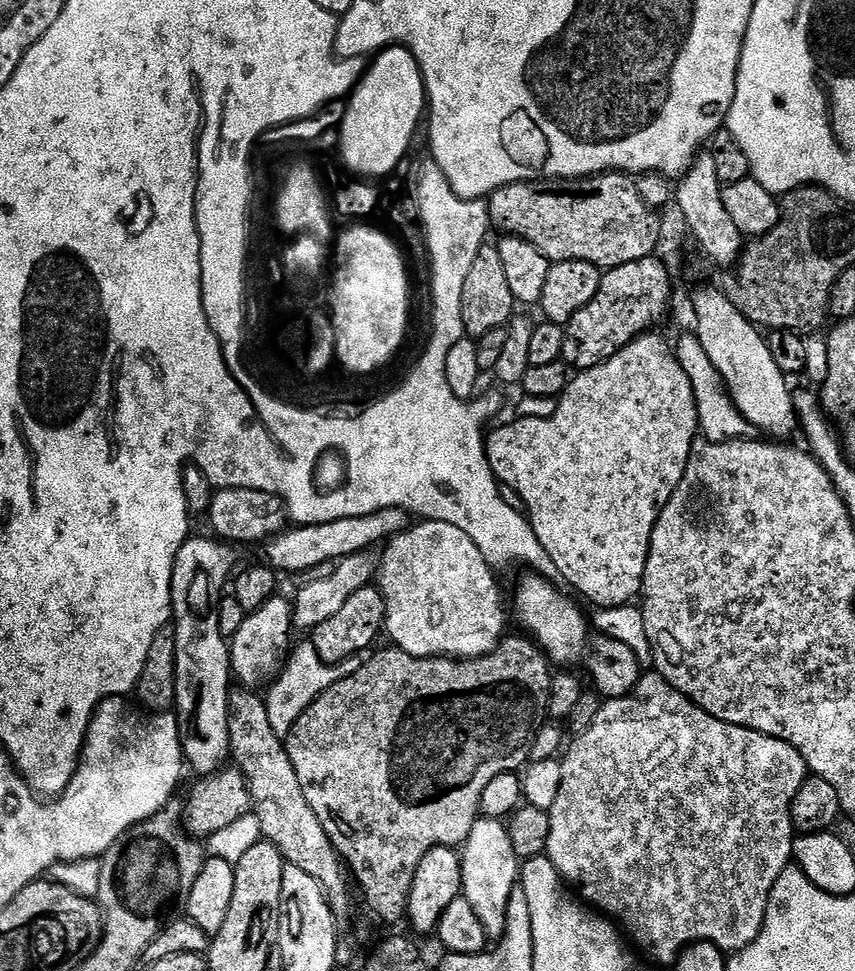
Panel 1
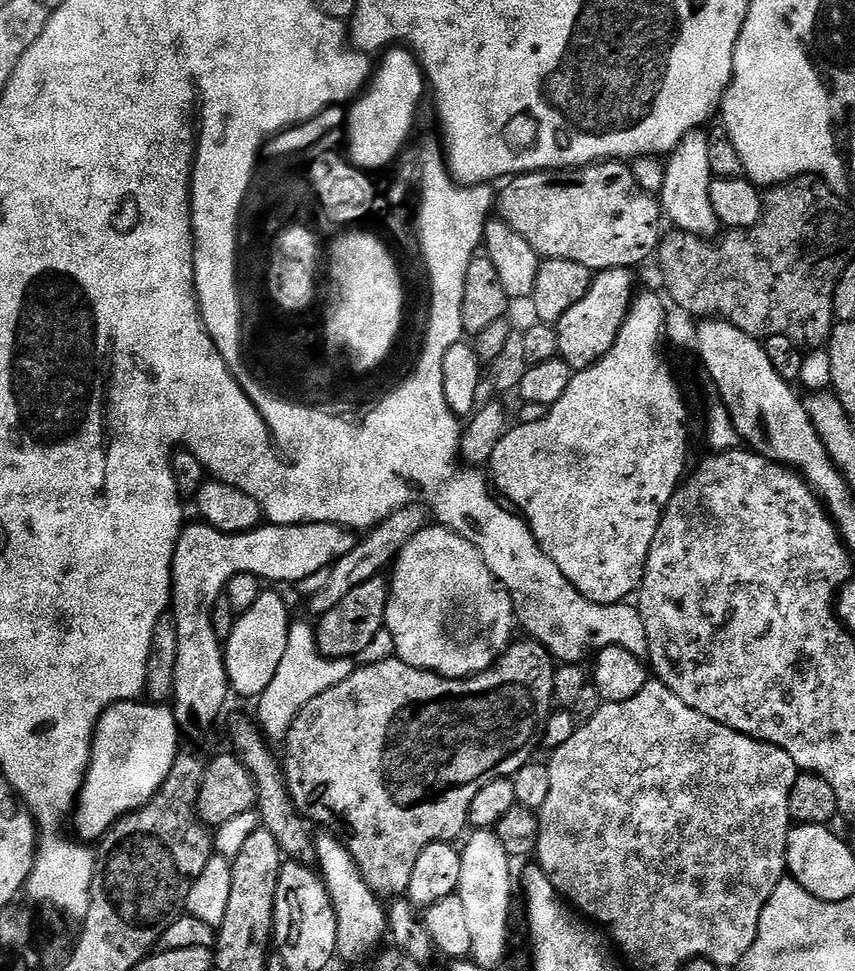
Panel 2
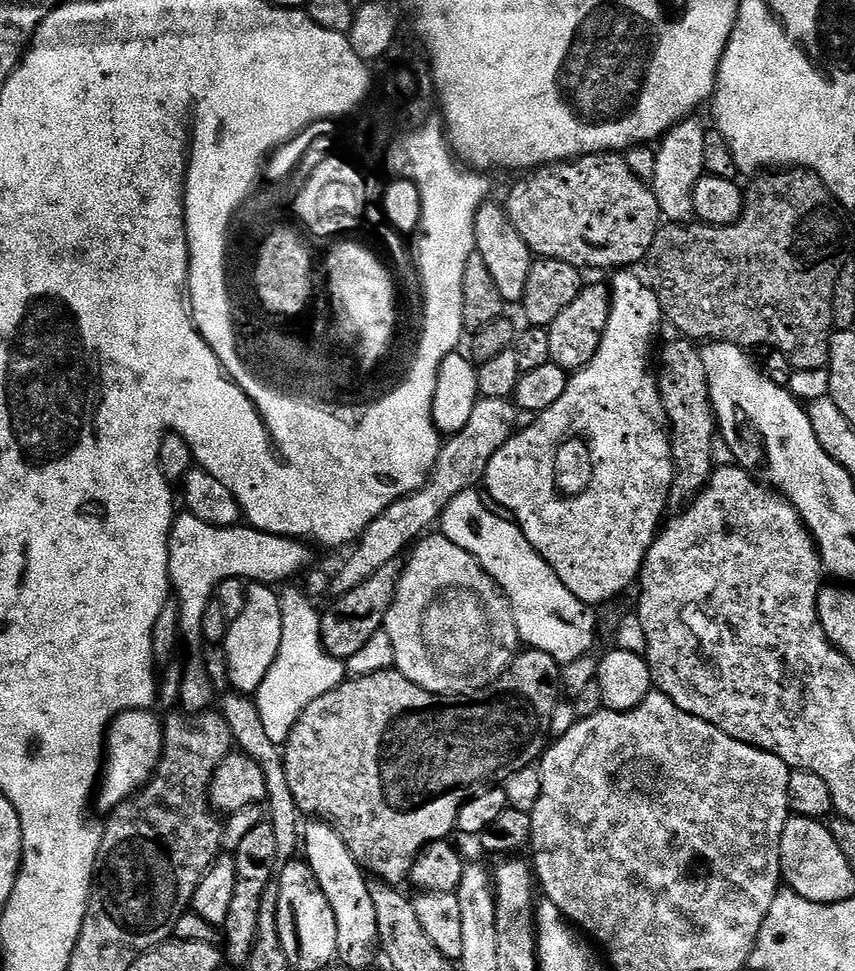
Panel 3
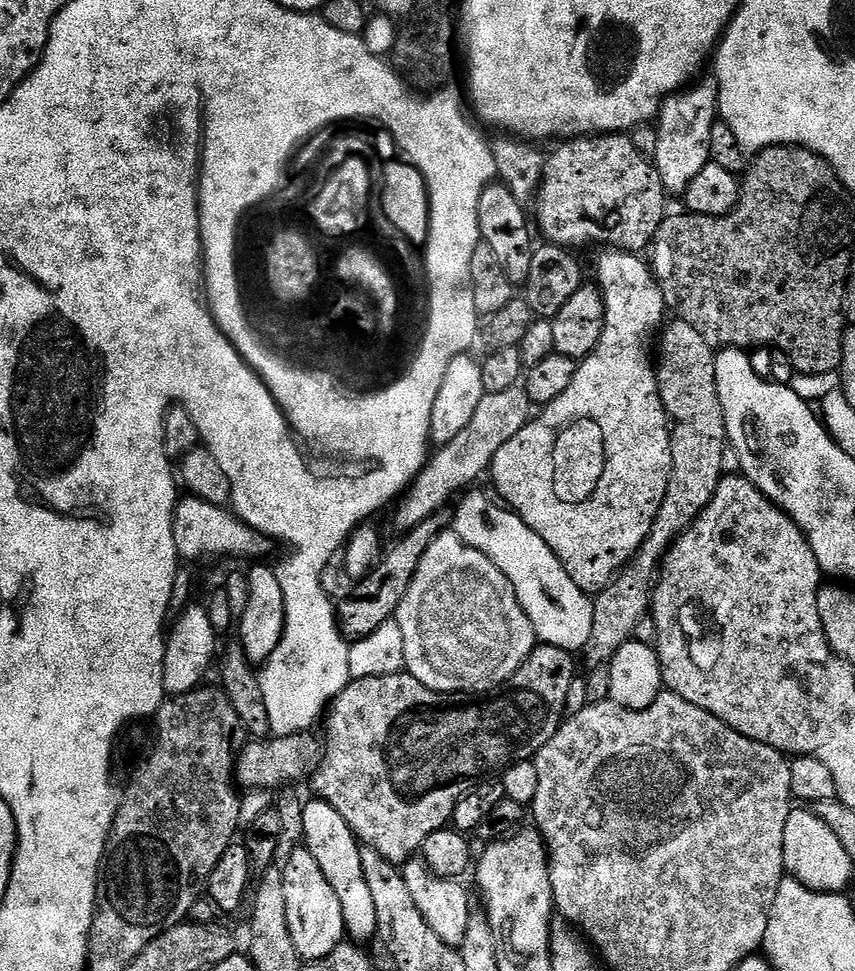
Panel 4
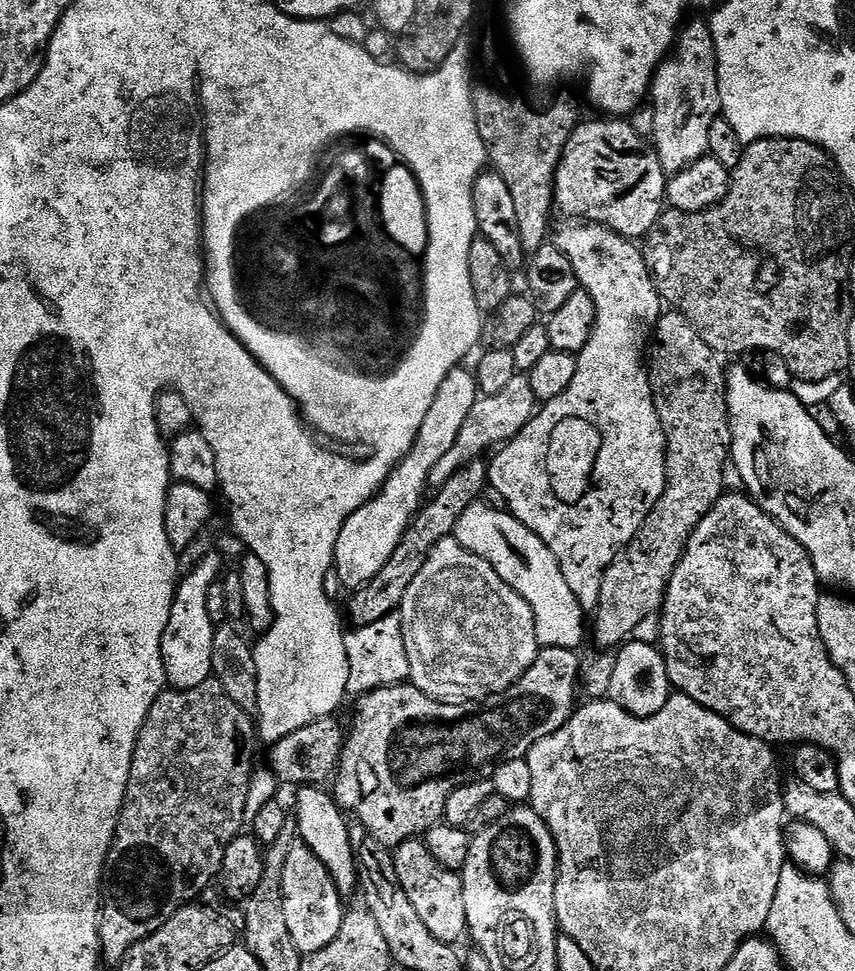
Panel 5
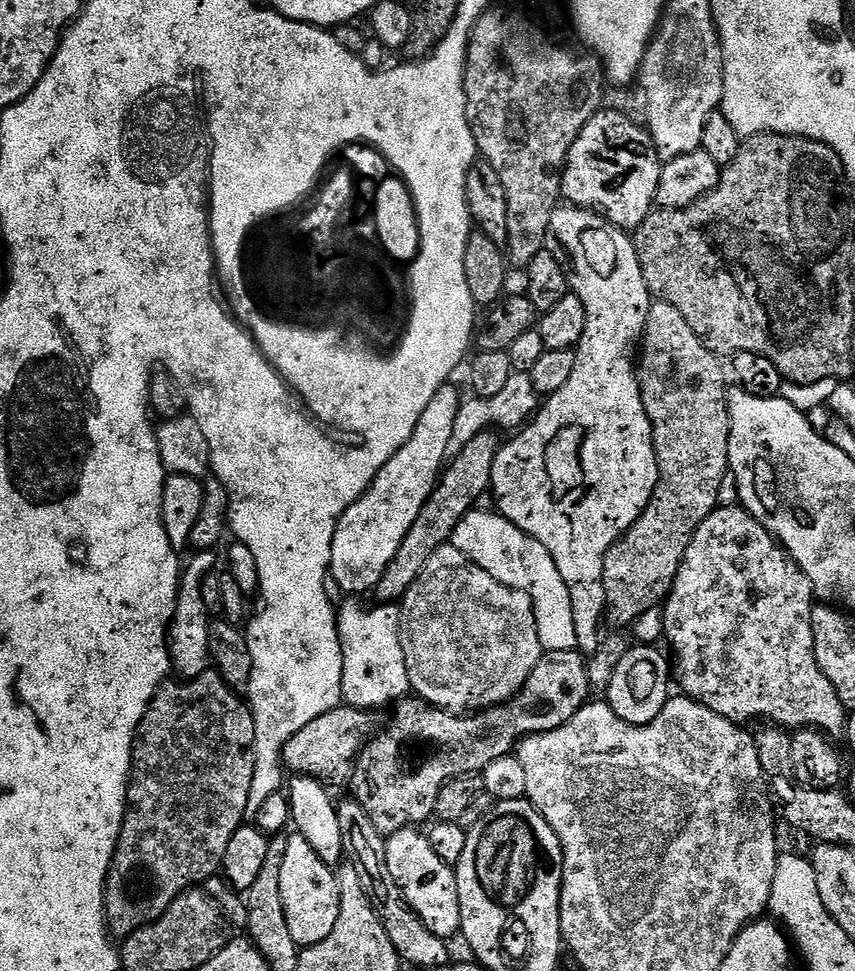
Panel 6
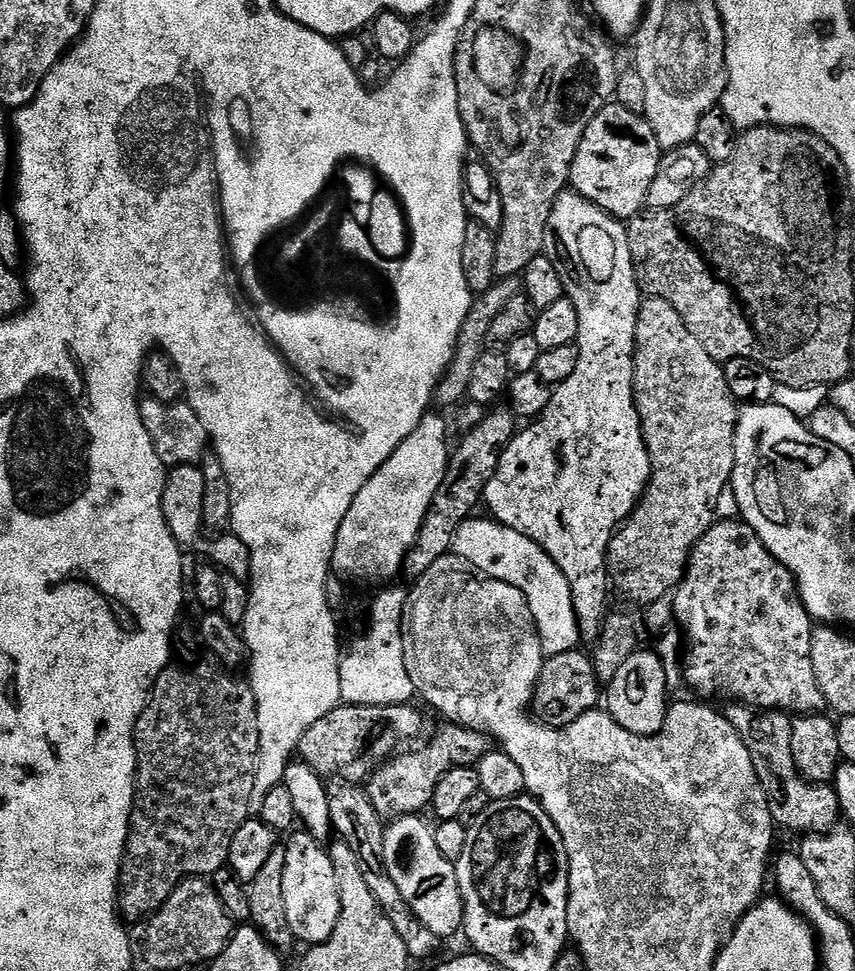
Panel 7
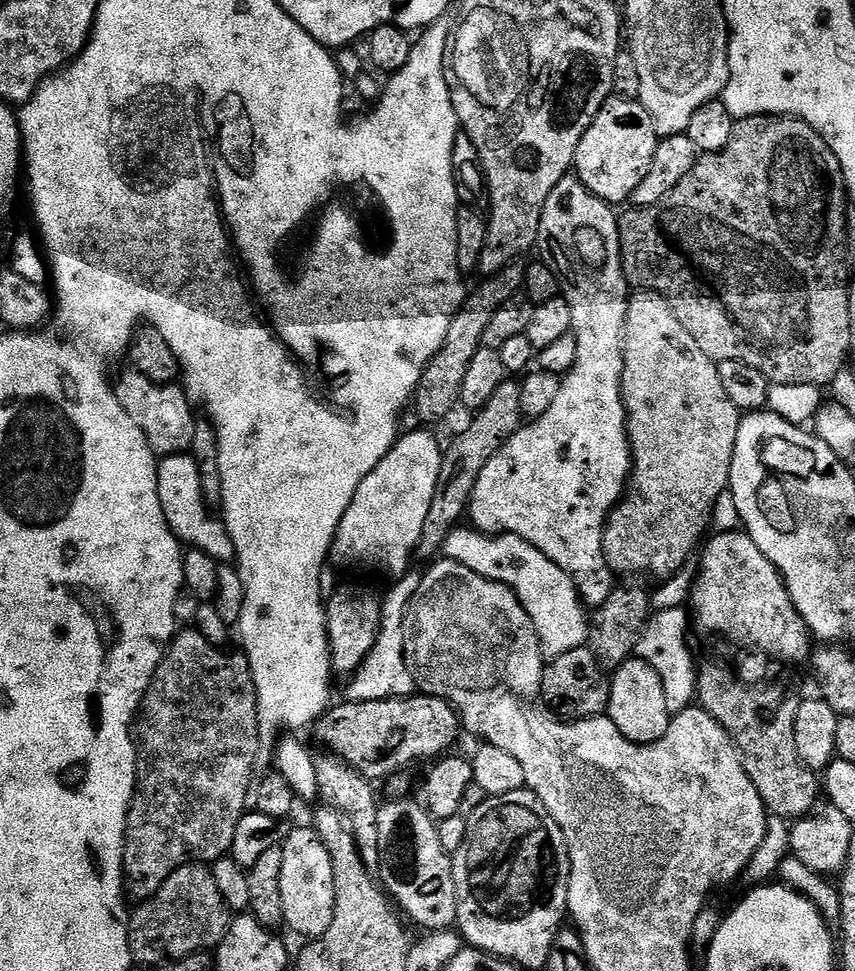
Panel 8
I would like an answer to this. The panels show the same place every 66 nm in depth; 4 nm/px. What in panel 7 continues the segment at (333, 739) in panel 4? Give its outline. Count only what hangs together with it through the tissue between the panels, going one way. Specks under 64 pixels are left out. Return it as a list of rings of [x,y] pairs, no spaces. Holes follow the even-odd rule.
[[[573,650],[566,654],[547,657],[544,669],[536,680],[536,693],[532,696],[531,711],[537,721],[552,728],[567,728],[575,720],[582,720],[602,700],[602,685],[596,679],[591,655],[587,651]],[[451,722],[445,725],[445,728],[433,734],[429,744],[421,743],[417,752],[401,751],[368,777],[366,791],[381,820],[391,822],[400,816],[423,813],[431,805],[434,786],[440,781],[443,772],[452,768],[471,768],[479,764],[480,759],[490,751],[490,740],[485,733]]]

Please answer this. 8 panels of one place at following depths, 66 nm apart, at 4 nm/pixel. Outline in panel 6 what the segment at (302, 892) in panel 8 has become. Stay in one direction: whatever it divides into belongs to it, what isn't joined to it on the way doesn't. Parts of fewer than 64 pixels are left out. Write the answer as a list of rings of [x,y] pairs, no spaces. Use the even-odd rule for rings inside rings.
[[[299,834],[288,836],[286,854],[282,861],[282,874],[278,887],[282,890],[282,910],[286,910],[286,926],[301,949],[314,946],[334,931],[340,913],[340,882],[333,865],[318,858],[318,850]]]

